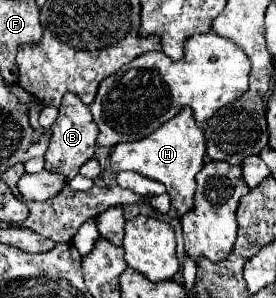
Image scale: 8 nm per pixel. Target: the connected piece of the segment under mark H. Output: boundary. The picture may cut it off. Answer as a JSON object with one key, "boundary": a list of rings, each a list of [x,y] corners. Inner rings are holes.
{"boundary":[[[183,107],[173,119],[163,123],[151,135],[147,135],[139,141],[129,141],[129,143],[115,145],[115,149],[111,151],[109,163],[111,163],[113,173],[137,171],[139,175],[161,181],[167,187],[167,193],[171,197],[171,209],[167,213],[167,217],[169,219],[181,219],[193,207],[195,175],[203,167],[203,157],[205,157],[203,131],[195,125],[193,111],[189,107]]]}

